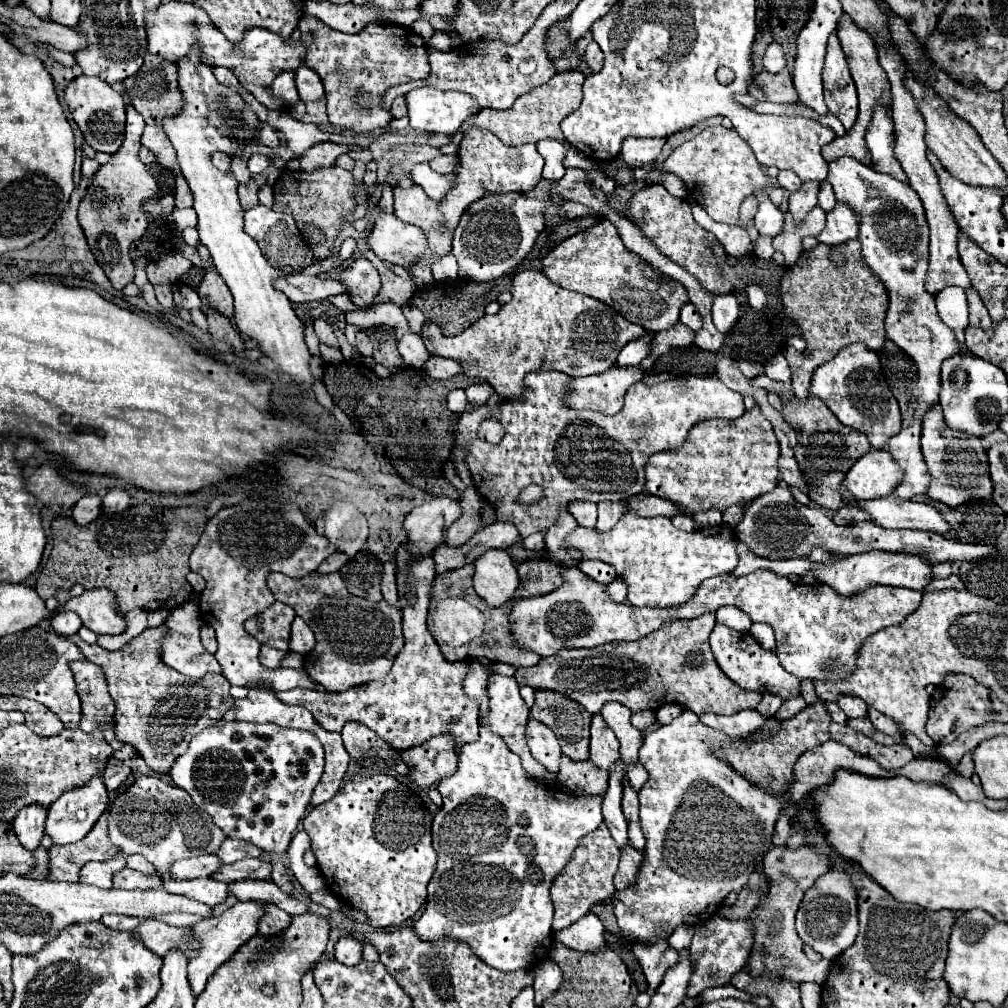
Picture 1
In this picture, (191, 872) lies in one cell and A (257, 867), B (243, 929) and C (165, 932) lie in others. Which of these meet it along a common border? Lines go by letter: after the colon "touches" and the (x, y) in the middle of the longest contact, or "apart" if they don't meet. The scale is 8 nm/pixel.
A: touches (215, 871)
B: apart
C: apart

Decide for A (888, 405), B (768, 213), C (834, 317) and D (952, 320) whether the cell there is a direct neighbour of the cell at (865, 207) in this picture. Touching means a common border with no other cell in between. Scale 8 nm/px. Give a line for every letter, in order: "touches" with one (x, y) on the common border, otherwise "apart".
A: touches (891, 437)
B: apart
C: touches (880, 283)
D: touches (939, 316)

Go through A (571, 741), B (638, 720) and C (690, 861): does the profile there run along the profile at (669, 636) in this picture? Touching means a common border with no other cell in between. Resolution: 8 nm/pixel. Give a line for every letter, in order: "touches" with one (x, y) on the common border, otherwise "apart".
A: touches (568, 697)
B: touches (644, 710)
C: touches (693, 712)

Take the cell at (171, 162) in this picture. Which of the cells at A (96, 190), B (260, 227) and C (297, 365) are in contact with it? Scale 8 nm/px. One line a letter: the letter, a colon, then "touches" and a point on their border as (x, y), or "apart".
A: touches (139, 114)
B: apart
C: touches (174, 116)

